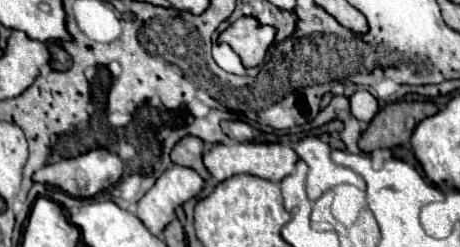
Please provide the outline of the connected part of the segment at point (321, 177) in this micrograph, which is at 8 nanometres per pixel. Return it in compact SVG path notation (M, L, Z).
M309 136L309 138L299 140L293 146L293 150L309 166L309 174L307 174L307 196L309 196L309 200L317 200L323 192L327 192L339 184L353 184L361 190L365 188L365 182L359 174L355 174L349 168L337 166L331 160L331 156L329 156L331 148L323 140Z

